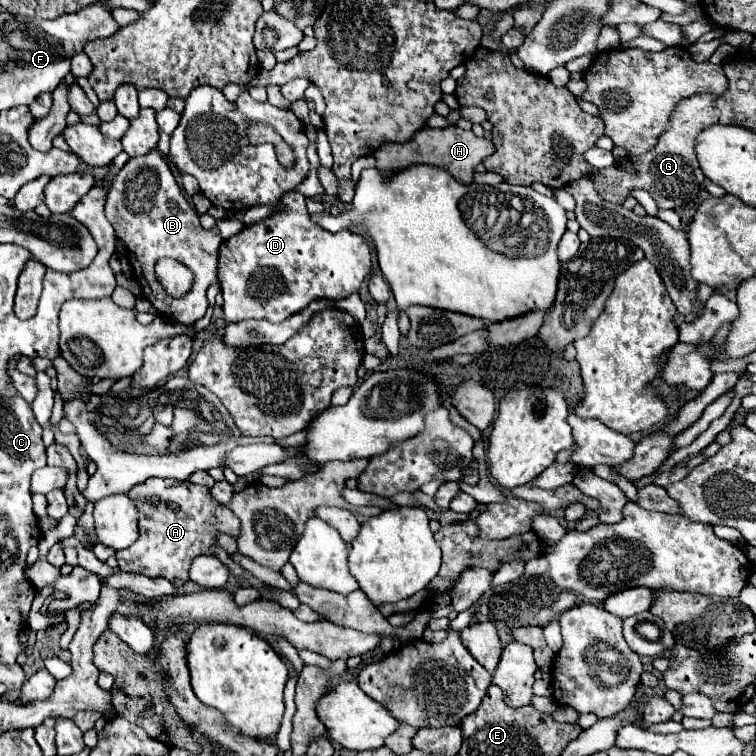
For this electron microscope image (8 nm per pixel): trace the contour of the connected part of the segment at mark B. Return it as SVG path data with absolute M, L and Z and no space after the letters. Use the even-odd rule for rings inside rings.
M152 149L142 157L130 159L120 169L108 189L106 217L112 223L116 237L126 245L128 259L134 269L134 281L140 285L142 295L146 295L146 299L156 307L156 311L184 325L194 325L200 317L204 317L208 309L206 291L212 283L218 281L216 267L222 237L218 229L202 229L194 207L182 195L174 173L170 171L166 159L158 153L158 149ZM162 257L182 261L196 275L196 283L186 297L168 297L162 285L158 283L154 275L154 265Z

